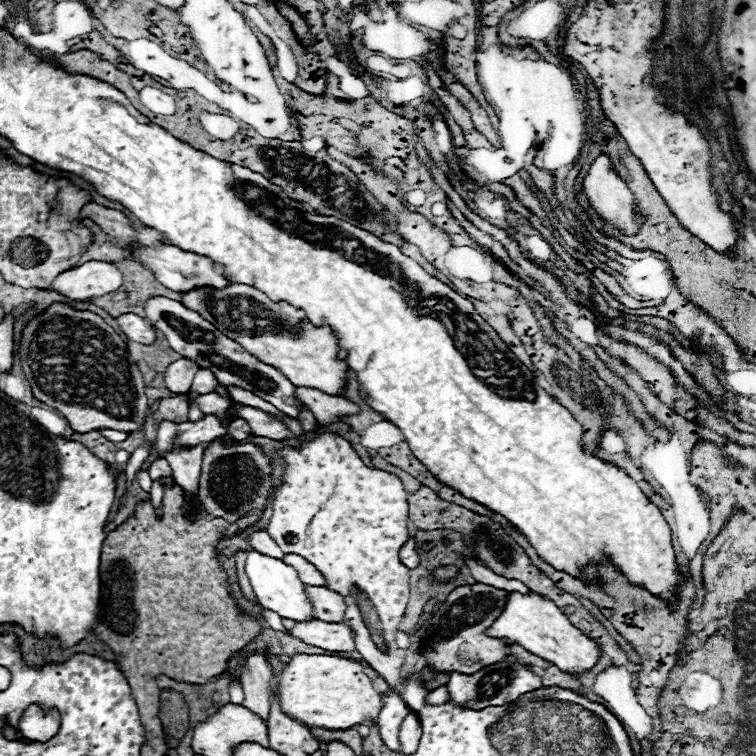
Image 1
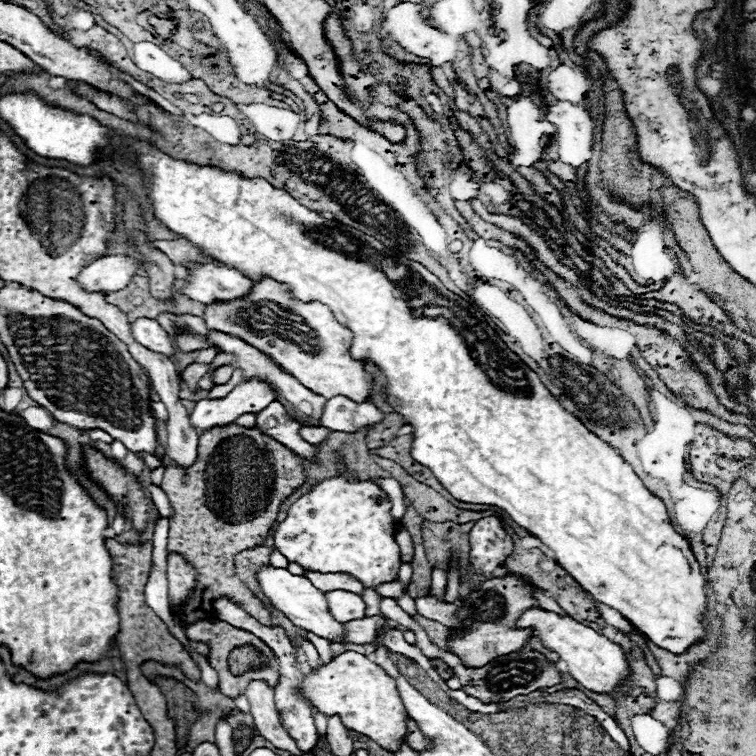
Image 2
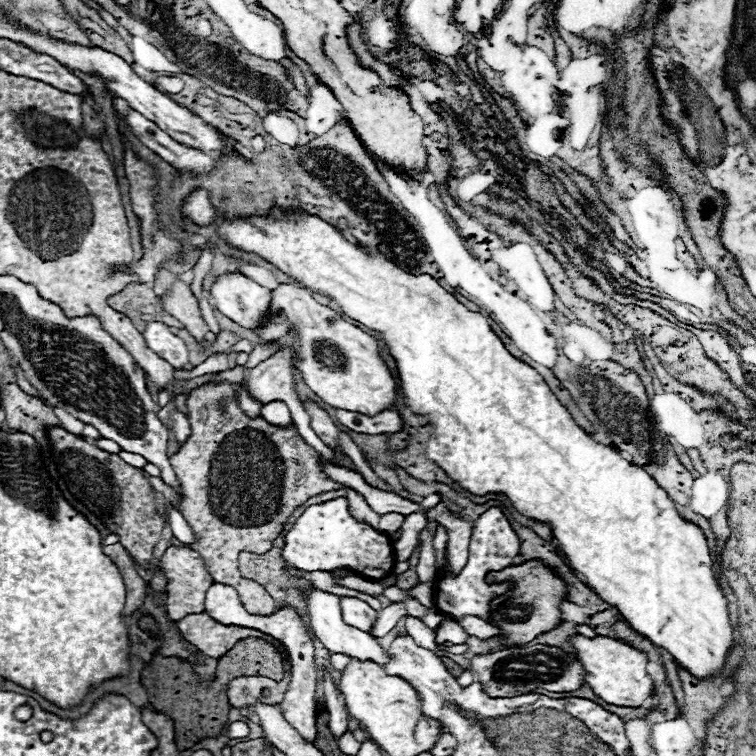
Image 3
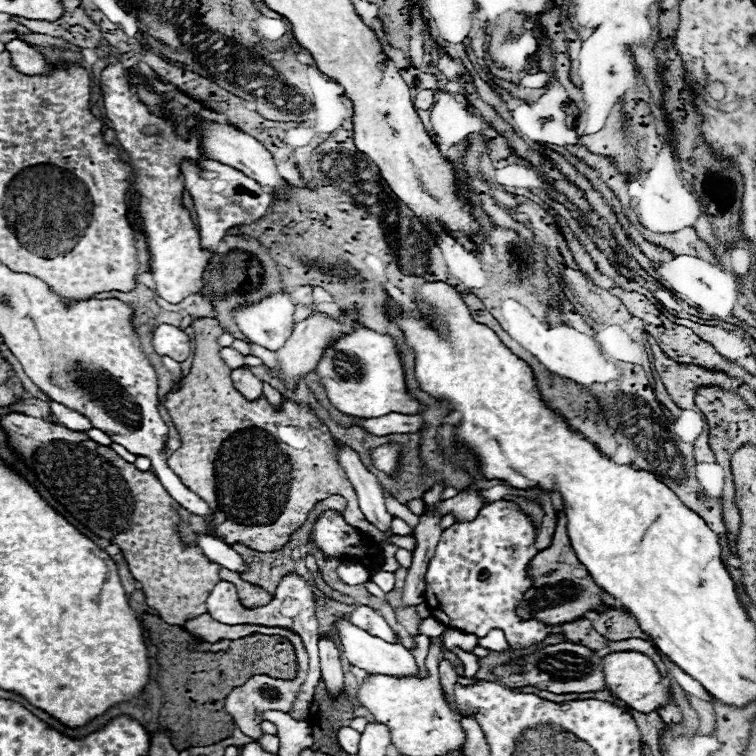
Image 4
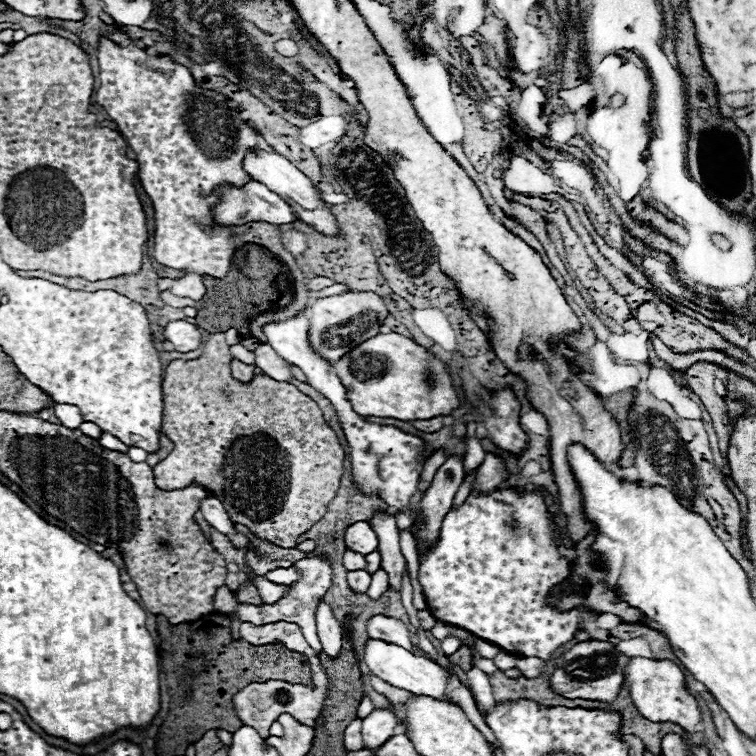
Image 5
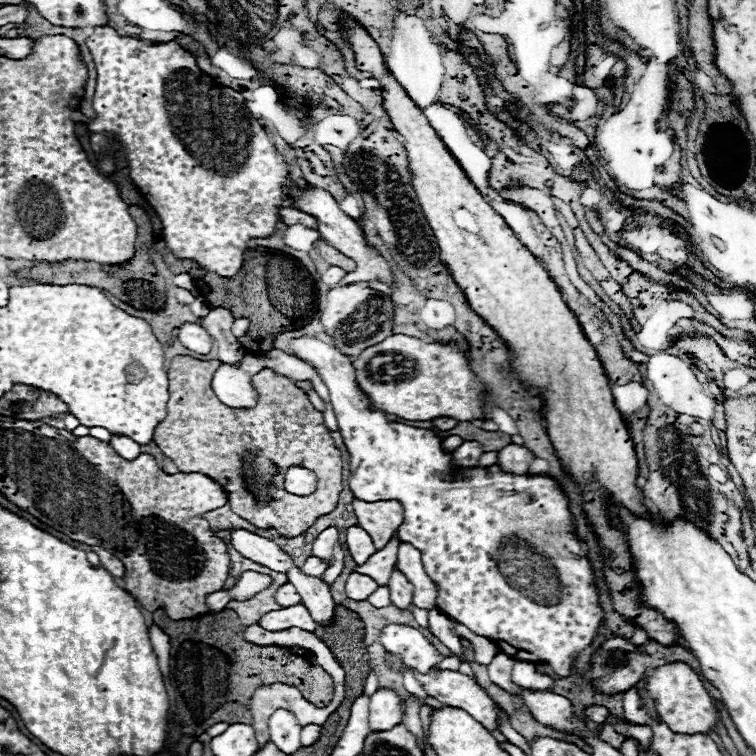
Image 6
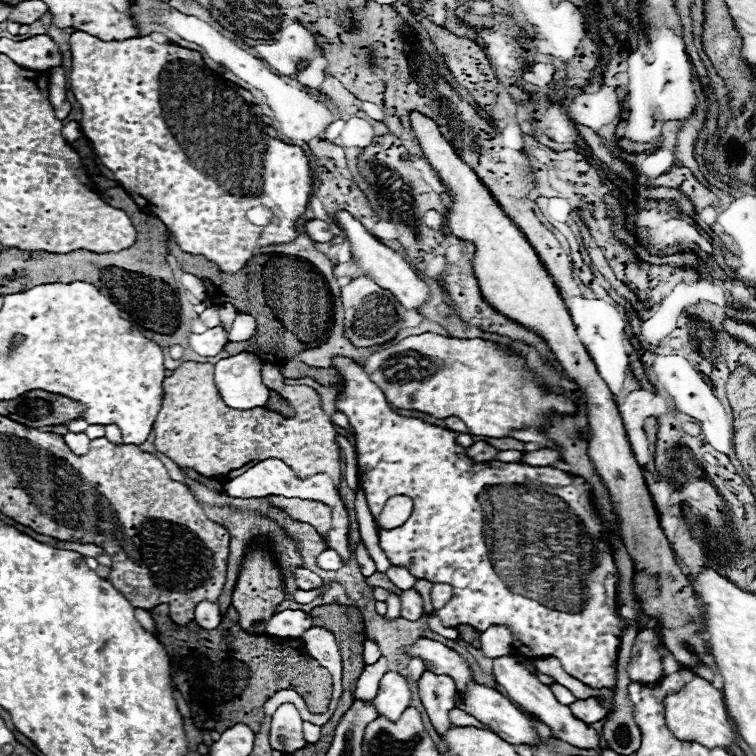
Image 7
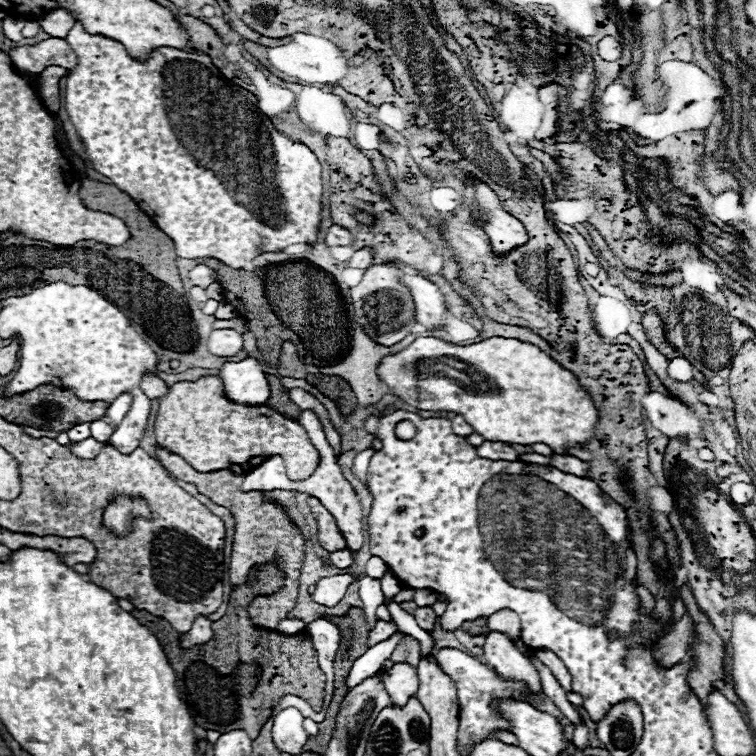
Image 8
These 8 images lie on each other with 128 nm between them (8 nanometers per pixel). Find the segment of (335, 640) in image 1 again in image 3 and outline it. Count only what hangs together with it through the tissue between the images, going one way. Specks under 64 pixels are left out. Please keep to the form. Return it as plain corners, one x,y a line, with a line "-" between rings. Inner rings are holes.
394,602
394,604
390,604
388,608
382,608
382,610
378,612
378,618
376,618
370,634
372,634
374,638
386,636
386,634
396,626
396,622
398,622
402,616
406,616
406,608
404,608
402,602

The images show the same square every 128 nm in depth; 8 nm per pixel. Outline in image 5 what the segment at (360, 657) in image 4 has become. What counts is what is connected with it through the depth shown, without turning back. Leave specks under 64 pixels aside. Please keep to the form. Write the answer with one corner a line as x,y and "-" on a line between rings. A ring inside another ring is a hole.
368,638
366,646
364,646
362,660
364,660
364,664
370,668
370,672
374,676
382,678
384,682
388,682
388,684
392,684
396,688
404,688
404,690
410,690
412,694
420,694
420,696
432,696
432,698
446,700
444,698
446,672
438,664
434,664
434,662
422,658
422,656
416,656
410,650
402,648
402,646
396,646
396,644
384,642
384,640

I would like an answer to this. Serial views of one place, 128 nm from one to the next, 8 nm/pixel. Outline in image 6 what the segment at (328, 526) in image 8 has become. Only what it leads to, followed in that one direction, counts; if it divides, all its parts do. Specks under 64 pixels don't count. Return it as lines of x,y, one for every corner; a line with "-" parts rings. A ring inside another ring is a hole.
183,355
172,358
168,368
168,380
170,380
168,414
156,426
154,442
164,454
172,456
174,464
178,466
178,472
184,472
184,474
198,472
216,480
222,486
232,512
236,512
240,518
264,530
274,528
284,538
296,538
304,534
320,516
326,516
336,508
338,496
342,492
340,450
334,444
324,424
322,412
318,412
310,404
306,392
294,386
294,382
290,382
288,378
276,376
268,368
260,370
254,376
254,388
260,394
260,402
254,408
238,410
238,408
228,408
226,404
222,404
210,386
210,380
214,372
220,368
220,364
222,364
220,360
202,361
-
290,466
308,468
316,474
316,490
312,494
296,496
286,492
284,478

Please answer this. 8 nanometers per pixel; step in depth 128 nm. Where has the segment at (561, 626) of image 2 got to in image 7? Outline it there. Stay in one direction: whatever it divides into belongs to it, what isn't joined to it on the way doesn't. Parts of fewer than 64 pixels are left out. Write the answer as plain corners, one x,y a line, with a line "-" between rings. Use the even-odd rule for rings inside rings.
694,674
692,680
686,682
686,686
680,692
670,694
664,700
664,706
666,706
666,722
676,738
696,740
708,748
714,748
714,746
728,748
734,742
732,720
728,716
722,692
716,690
708,680
700,678
698,674

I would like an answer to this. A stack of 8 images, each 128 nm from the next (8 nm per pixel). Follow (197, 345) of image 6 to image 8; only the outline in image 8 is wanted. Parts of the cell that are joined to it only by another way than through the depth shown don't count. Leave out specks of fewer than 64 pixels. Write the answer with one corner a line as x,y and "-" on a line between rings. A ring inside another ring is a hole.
214,330
208,336
208,352
214,356
236,356
242,342
242,336
234,330

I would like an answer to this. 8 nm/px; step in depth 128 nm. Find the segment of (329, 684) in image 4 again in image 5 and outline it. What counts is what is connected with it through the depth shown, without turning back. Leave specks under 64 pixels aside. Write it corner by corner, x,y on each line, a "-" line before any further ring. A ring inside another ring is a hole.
320,602
316,610
316,626
318,626
318,638
322,642
322,650
334,660
340,656
342,650
342,628
338,620
334,618
328,604

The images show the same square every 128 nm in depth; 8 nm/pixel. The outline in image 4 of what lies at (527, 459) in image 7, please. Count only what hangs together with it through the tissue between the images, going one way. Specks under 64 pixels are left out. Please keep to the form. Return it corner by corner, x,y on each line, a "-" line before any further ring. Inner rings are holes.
468,490
468,492
462,492
454,498
448,498
440,504
436,504
436,510
446,516
446,514
452,514
456,518
456,522
470,522
478,516
480,508
484,506
484,498
482,494
478,494
476,490

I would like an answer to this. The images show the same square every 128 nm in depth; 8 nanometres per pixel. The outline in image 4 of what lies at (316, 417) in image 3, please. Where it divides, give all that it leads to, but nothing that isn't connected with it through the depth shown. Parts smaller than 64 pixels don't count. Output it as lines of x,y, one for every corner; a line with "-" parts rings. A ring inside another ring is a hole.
338,444
338,462
344,468
352,486
356,488
360,510
364,512
366,520
376,524
376,528
380,528
382,532
388,532
388,524
394,516
390,516
386,512
384,498
382,498
380,484
378,484
376,476
368,472
368,468
362,464
360,456
348,446

